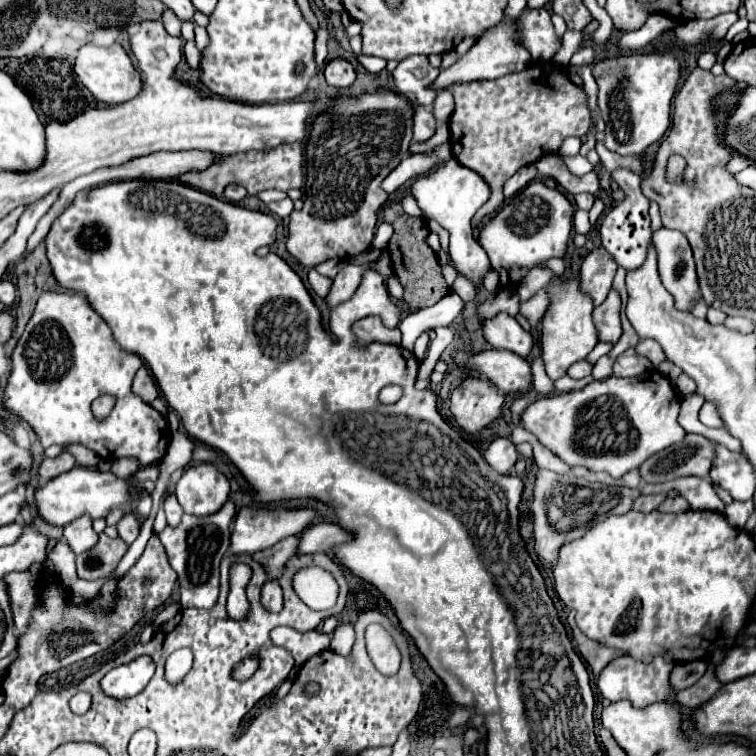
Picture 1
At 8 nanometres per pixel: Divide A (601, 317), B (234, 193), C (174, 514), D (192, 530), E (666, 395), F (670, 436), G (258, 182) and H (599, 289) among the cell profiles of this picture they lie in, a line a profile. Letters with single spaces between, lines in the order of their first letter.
A
B
C
D
E F
G
H

